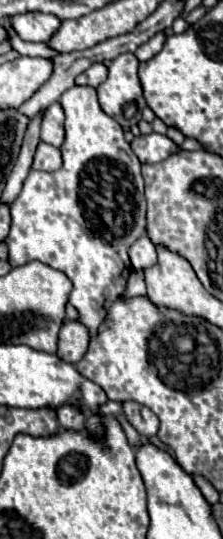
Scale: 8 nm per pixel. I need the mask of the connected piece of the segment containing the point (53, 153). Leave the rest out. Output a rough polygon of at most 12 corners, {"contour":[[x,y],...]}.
{"contour":[[39,143],[33,169],[57,171],[61,151],[49,143]]}

